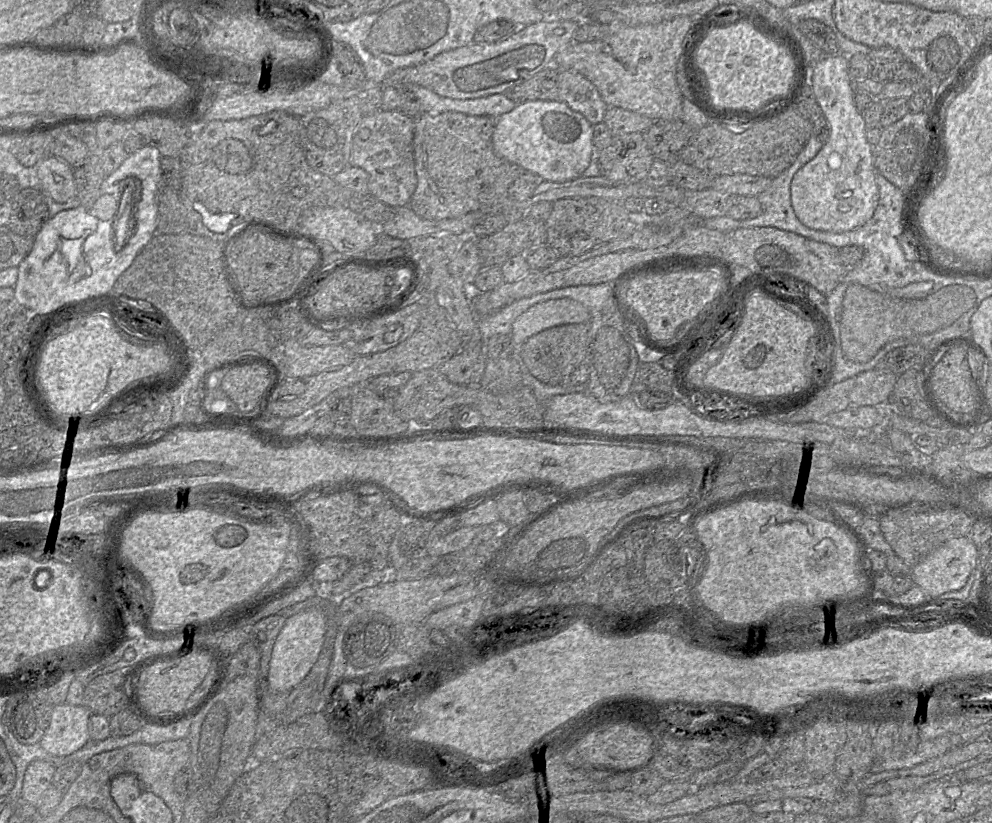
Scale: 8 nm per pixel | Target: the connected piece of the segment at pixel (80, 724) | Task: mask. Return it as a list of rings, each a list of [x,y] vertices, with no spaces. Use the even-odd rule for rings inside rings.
[[[55,705],[40,746],[55,757],[66,757],[78,751],[90,739],[91,715],[92,712],[85,705]]]

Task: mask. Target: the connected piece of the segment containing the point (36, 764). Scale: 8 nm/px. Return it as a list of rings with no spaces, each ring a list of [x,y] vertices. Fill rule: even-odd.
[[[44,760],[32,761],[24,775],[21,797],[37,806],[43,793],[52,785],[56,767]]]

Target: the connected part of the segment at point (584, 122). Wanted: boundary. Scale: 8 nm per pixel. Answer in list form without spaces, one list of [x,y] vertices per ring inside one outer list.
[[[529,100],[496,118],[492,147],[501,158],[521,167],[525,173],[538,175],[546,181],[566,182],[582,176],[596,152],[592,141],[593,125],[580,113],[560,100]]]

